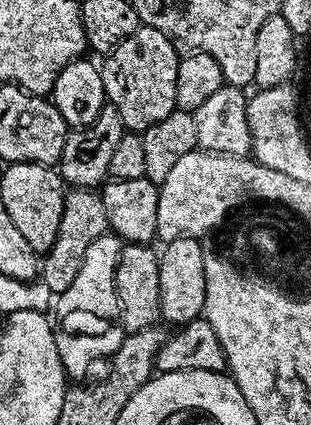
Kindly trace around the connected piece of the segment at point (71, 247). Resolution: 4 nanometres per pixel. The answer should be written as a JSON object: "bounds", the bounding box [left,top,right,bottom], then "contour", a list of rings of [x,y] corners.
{"bounds":[39,188,109,296],"contour":[[[72,188],[64,195],[62,220],[58,224],[58,236],[54,244],[43,255],[40,263],[39,281],[44,283],[52,296],[58,296],[70,288],[70,283],[78,277],[82,268],[82,260],[86,252],[98,236],[102,236],[109,229],[104,199],[95,189]]]}

